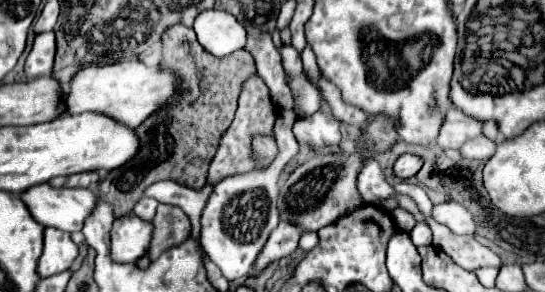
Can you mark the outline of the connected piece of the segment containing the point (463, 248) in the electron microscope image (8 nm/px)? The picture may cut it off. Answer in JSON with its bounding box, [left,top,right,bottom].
[421,202,501,270]

